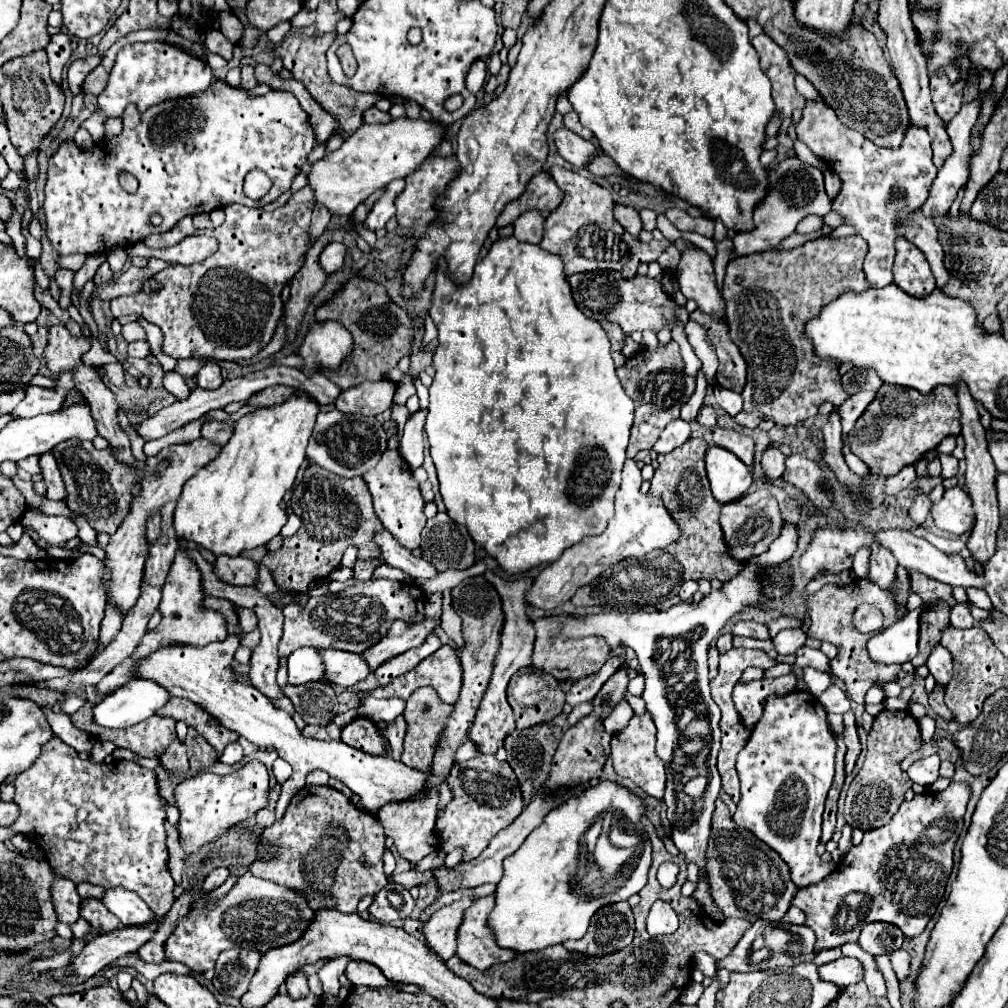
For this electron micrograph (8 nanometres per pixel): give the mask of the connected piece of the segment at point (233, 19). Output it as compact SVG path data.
M222 11L222 13L220 13L220 31L222 31L234 45L242 39L242 29L244 29L244 25L240 23L240 19L238 19L234 13L230 13L230 11Z

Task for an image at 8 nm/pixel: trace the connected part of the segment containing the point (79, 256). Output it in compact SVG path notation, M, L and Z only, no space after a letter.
M76 253L76 255L68 255L68 257L60 257L58 259L58 267L68 267L72 271L78 271L84 265L86 257L88 257L86 253Z

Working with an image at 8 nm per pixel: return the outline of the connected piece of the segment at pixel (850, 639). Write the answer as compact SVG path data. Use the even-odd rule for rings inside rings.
M854 579L848 587L826 585L820 591L816 591L814 595L810 595L810 599L806 603L808 617L810 617L808 635L816 637L818 641L828 641L828 643L836 645L838 655L830 661L832 675L836 675L838 679L842 679L846 683L846 693L856 703L864 703L864 695L874 685L874 681L896 681L896 675L900 671L900 665L872 663L868 649L866 649L866 641L870 639L870 635L858 633L852 627L852 615L854 615L856 607L870 601L870 591L872 591L870 585L872 585L872 581L868 581L868 579Z

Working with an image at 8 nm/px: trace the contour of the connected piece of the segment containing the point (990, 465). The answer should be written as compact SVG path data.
M960 383L956 387L956 395L960 401L960 411L962 411L962 437L966 441L966 491L970 493L970 499L974 503L974 515L976 515L976 525L972 527L972 533L968 537L968 551L974 555L974 559L978 563L986 563L996 549L996 531L1000 525L1000 515L998 515L998 503L996 503L996 467L994 461L988 453L988 441L986 441L986 429L982 427L980 419L978 419L978 409L976 409L976 401L972 399L968 387L964 387L964 383Z

